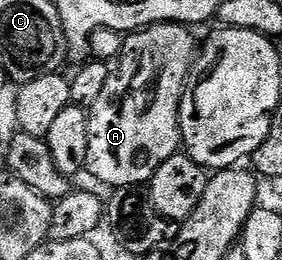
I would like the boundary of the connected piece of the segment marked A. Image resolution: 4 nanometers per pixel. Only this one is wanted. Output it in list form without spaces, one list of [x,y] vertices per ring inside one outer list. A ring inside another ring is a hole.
[[[161,22],[123,39],[118,55],[120,71],[109,77],[102,96],[88,110],[90,148],[86,170],[108,188],[144,186],[152,181],[156,169],[181,149],[180,101],[198,54],[198,42],[196,46],[188,30],[184,24]]]

